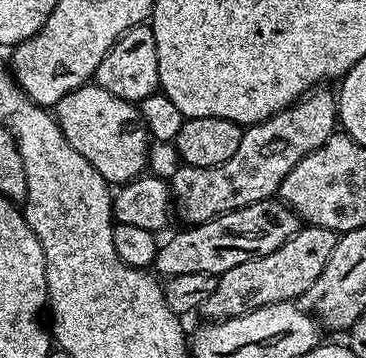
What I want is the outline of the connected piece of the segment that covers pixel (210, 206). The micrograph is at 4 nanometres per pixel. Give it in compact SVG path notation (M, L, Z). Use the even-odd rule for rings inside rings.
M314 86L303 93L296 102L279 110L271 118L258 124L248 125L241 133L239 150L227 158L219 166L210 168L190 168L181 166L171 179L171 191L176 207L181 208L181 216L190 225L202 224L205 220L215 218L224 212L254 204L260 200L268 200L280 189L283 178L291 174L291 166L296 166L311 154L311 150L319 150L327 138L331 138L338 131L337 97L334 89L329 86Z

